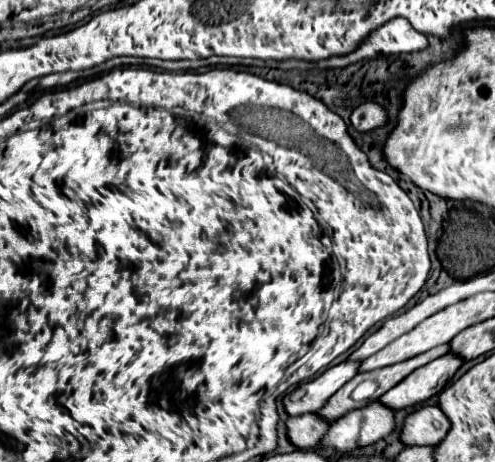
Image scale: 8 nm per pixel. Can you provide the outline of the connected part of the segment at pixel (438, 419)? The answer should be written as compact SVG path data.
M423 406L405 418L399 438L405 446L437 446L449 428L451 424L441 408Z

